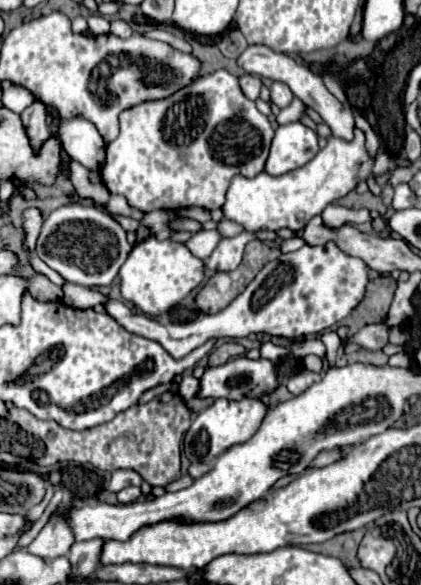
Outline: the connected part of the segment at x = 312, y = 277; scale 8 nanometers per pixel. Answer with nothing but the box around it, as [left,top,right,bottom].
[106,241,370,359]

